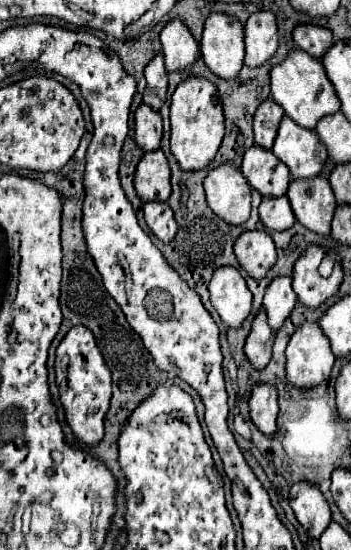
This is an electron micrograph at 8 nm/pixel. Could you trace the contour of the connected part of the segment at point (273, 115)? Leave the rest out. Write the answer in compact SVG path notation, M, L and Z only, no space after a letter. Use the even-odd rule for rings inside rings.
M267 98L265 102L261 102L261 106L259 106L259 110L255 112L253 118L255 118L255 122L253 122L255 144L259 144L261 148L271 150L273 140L277 136L279 122L283 118L283 108L277 106L271 98Z

